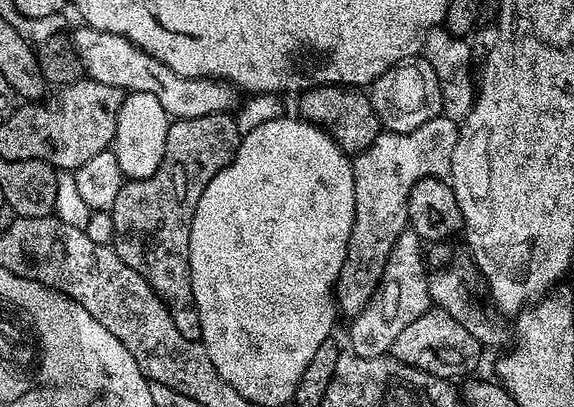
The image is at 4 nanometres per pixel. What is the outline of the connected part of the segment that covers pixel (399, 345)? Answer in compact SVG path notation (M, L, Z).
M432 306L422 318L414 318L398 338L394 338L394 346L390 355L396 360L406 362L406 366L414 366L423 372L445 378L467 377L480 364L481 344L478 339L462 326L457 319L452 318L444 310Z

